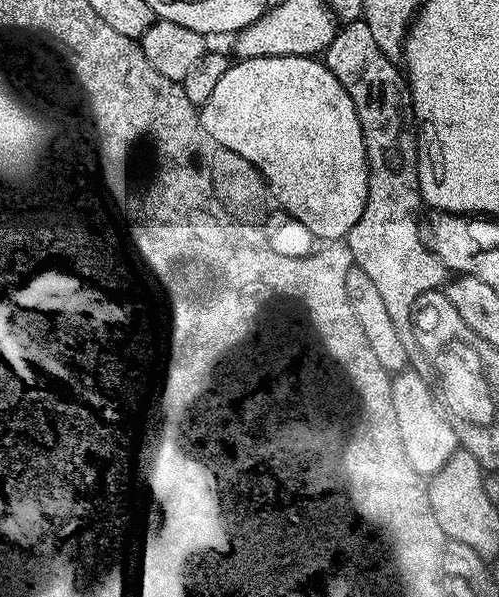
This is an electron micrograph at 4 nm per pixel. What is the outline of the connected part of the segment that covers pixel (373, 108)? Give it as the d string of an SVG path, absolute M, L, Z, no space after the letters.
M361 18L344 25L338 31L325 51L325 63L327 69L337 78L337 82L345 86L349 98L353 98L357 118L361 122L363 141L367 147L367 205L359 221L347 231L345 243L351 251L353 264L369 274L370 280L381 293L382 301L389 310L390 321L397 330L397 338L407 342L413 336L413 302L417 302L421 294L442 289L449 276L448 269L443 267L442 262L425 243L424 233L423 236L419 233L419 208L424 207L424 202L419 194L419 137L415 113L411 110L411 90L400 65L381 54L381 48L374 41L368 24Z

